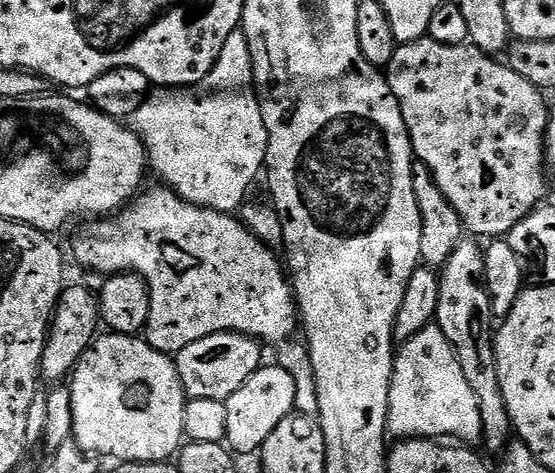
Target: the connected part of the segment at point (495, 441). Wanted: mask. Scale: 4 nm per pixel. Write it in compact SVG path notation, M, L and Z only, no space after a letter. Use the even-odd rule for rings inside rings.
M464 239L458 244L456 251L452 251L452 259L448 259L448 263L440 270L440 303L436 303L434 321L451 344L460 368L479 401L481 444L486 445L488 452L498 455L512 440L512 426L504 395L500 391L500 375L494 362L492 325L490 329L492 314L485 280L483 246L477 240Z

